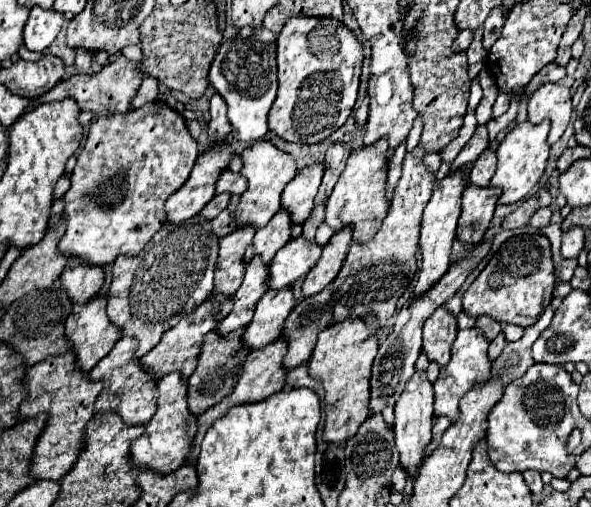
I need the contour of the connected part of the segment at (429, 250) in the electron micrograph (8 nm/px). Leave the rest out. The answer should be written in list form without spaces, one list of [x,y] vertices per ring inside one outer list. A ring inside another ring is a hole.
[[[454,171],[448,175],[432,193],[432,199],[424,207],[424,217],[422,217],[422,233],[420,233],[420,253],[422,253],[422,267],[418,271],[418,281],[412,293],[412,299],[424,295],[440,277],[450,269],[450,247],[456,237],[456,223],[460,217],[460,195],[464,187],[468,185],[468,179],[460,175],[460,171]]]

